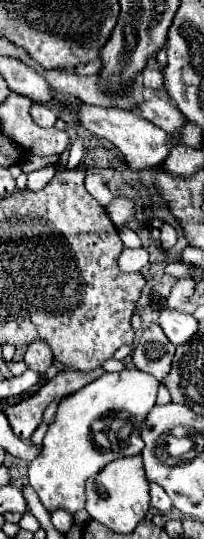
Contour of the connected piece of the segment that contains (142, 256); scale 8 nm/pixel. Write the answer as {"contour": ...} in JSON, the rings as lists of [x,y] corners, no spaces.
{"contour":[[[123,249],[119,257],[119,267],[121,271],[141,271],[149,263],[149,253],[147,249]]]}

